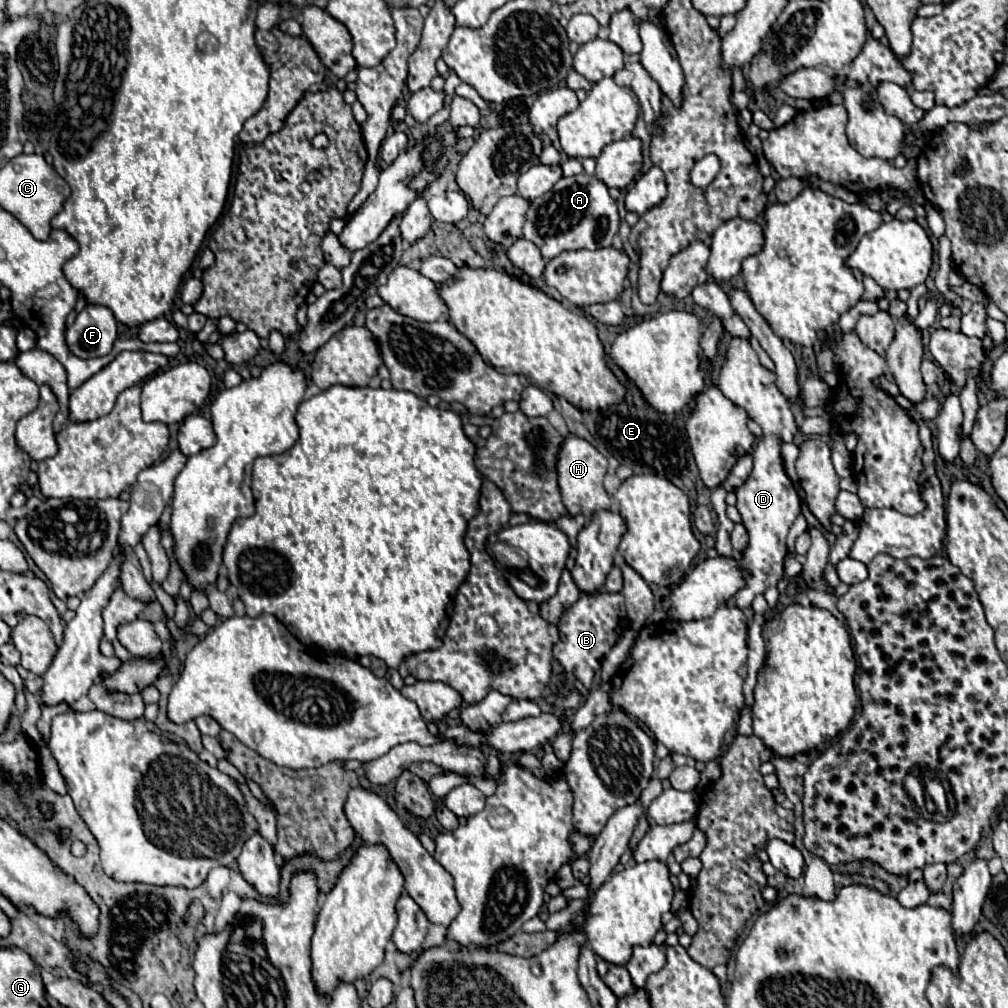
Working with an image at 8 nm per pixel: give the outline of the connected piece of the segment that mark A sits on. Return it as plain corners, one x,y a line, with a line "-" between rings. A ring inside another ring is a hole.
585,172
571,178
561,178
545,196
535,198
523,226
523,236
535,242
547,260
567,250
597,250
611,246
611,240
617,232
619,212
615,200
609,196
607,186
599,178

